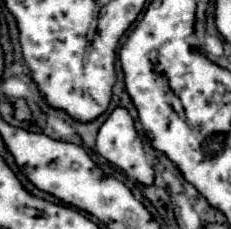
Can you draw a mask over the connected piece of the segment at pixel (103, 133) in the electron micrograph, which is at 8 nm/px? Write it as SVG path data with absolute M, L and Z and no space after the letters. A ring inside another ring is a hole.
M115 108L109 118L103 122L99 134L97 134L97 152L109 160L110 164L122 169L127 177L135 180L139 186L153 186L155 182L155 172L153 168L147 164L146 154L143 152L143 142L133 126L133 118L129 116L129 112L125 108Z

